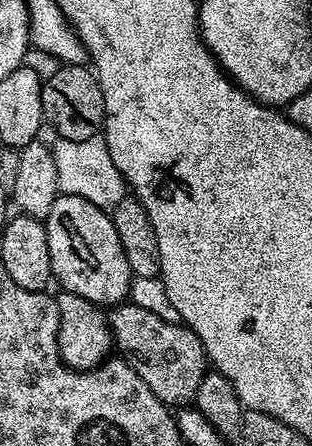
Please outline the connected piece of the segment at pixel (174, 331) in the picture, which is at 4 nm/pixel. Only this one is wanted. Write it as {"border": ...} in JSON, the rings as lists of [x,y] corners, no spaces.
{"border":[[[131,301],[113,306],[107,312],[107,317],[112,330],[112,341],[119,358],[131,365],[134,373],[138,373],[138,377],[142,377],[146,385],[150,385],[150,393],[154,393],[158,401],[162,401],[169,408],[180,409],[195,400],[198,385],[202,385],[202,377],[209,370],[210,364],[208,356],[204,354],[202,341],[193,333],[191,327],[186,327],[181,322],[166,321],[158,317],[158,313],[150,313],[150,309],[142,309]]]}

